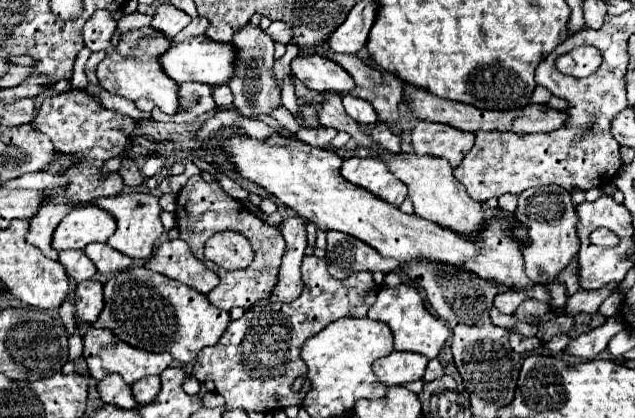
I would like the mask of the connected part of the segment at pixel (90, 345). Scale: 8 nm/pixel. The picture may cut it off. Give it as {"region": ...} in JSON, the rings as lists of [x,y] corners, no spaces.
{"region":[[[88,327],[88,333],[84,337],[84,359],[88,363],[90,377],[94,377],[96,381],[104,379],[108,373],[118,373],[128,385],[132,385],[134,381],[148,377],[148,375],[160,375],[172,363],[172,355],[168,355],[168,352],[152,353],[130,347],[130,345],[122,343],[110,331],[94,329],[94,327]]]}

